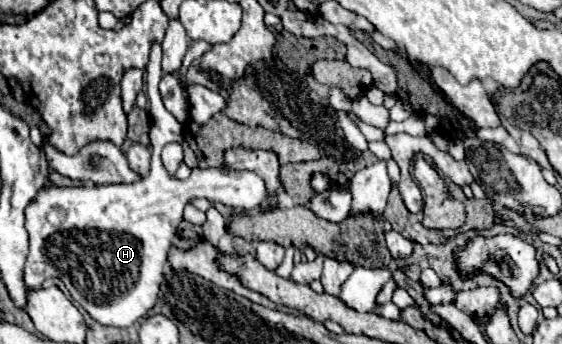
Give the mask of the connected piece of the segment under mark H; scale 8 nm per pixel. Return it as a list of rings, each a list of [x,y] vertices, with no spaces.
[[[153,42],[147,62],[147,98],[151,102],[151,146],[153,146],[153,166],[151,174],[133,184],[107,184],[107,186],[55,186],[45,184],[37,196],[25,208],[25,228],[29,232],[29,256],[25,262],[25,284],[29,288],[39,288],[45,278],[61,278],[71,296],[103,326],[131,326],[143,318],[157,302],[159,284],[163,276],[163,266],[167,262],[167,252],[171,240],[177,234],[177,224],[183,220],[183,208],[193,198],[207,198],[211,202],[221,202],[237,210],[257,208],[265,200],[265,184],[253,172],[237,172],[229,168],[193,168],[193,176],[187,180],[177,180],[171,176],[161,162],[161,148],[167,142],[179,140],[183,136],[183,124],[169,114],[161,102],[159,80],[161,70],[161,44]]]

